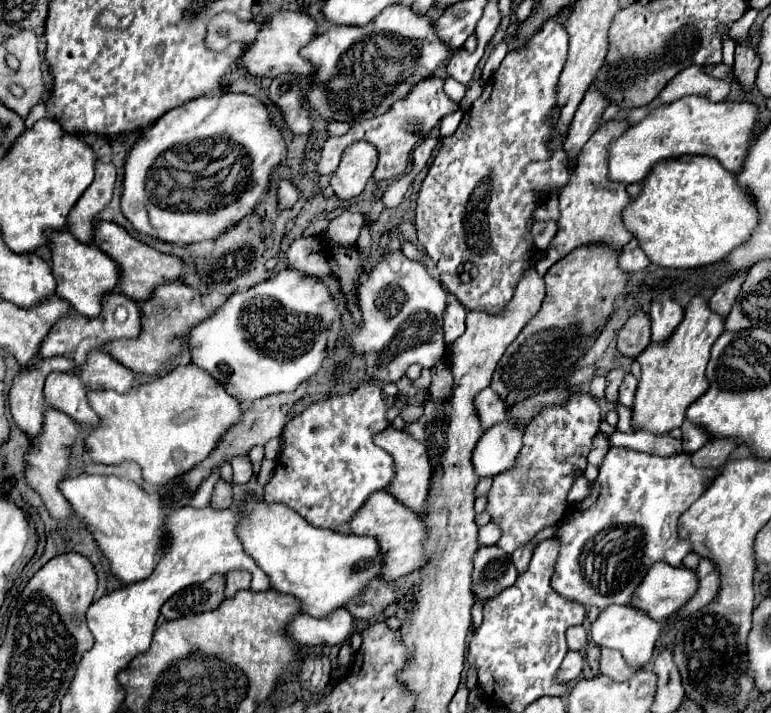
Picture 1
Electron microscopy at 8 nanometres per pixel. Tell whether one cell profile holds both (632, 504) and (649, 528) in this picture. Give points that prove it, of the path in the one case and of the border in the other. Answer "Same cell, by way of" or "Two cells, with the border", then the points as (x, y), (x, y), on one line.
Same cell, by way of (642, 521)

